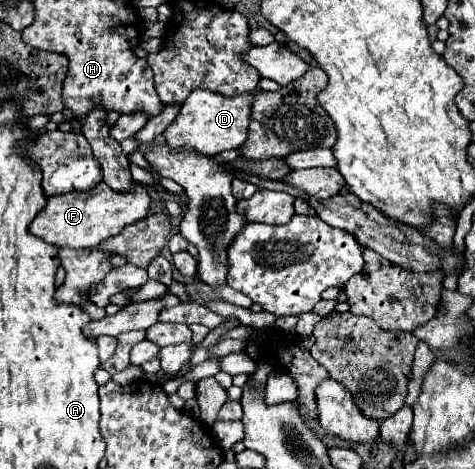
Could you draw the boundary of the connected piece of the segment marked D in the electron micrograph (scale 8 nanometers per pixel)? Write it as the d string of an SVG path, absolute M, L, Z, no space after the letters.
M197 87L183 101L179 115L165 129L163 137L169 143L169 147L173 147L173 149L193 147L193 149L201 151L203 155L217 155L217 153L227 151L227 149L237 149L247 139L251 103L253 103L253 93L237 95L237 97L225 97L221 93L213 93L213 91Z

